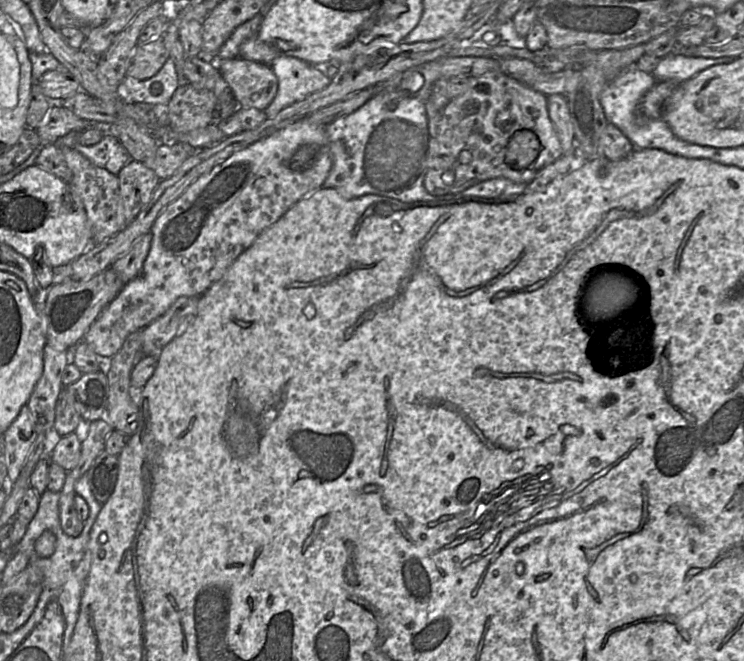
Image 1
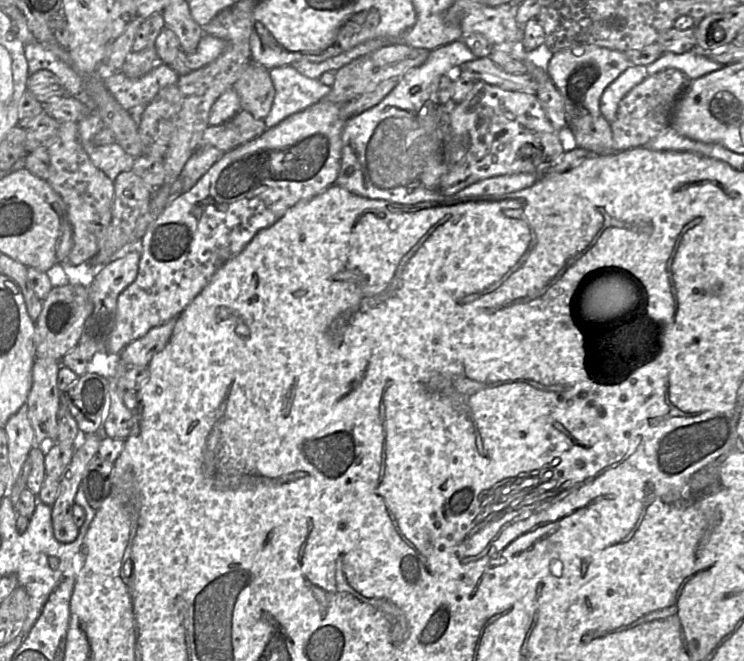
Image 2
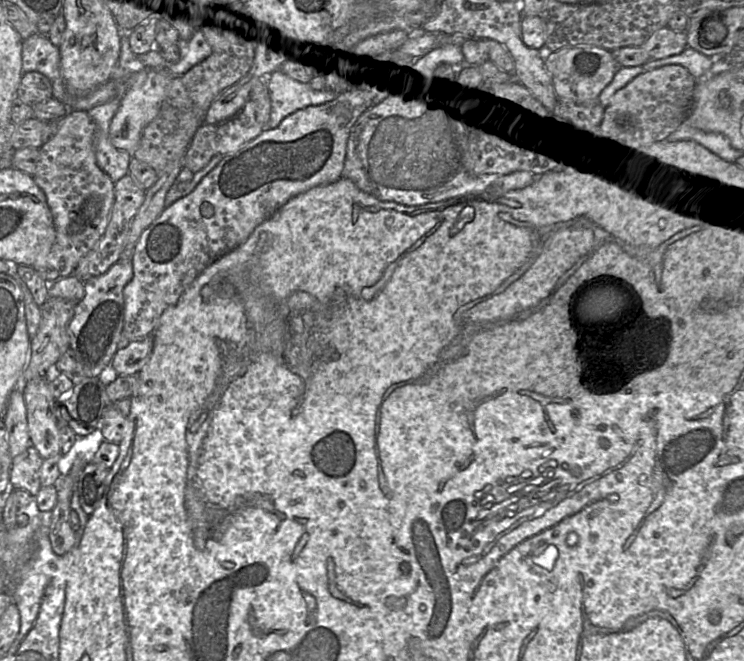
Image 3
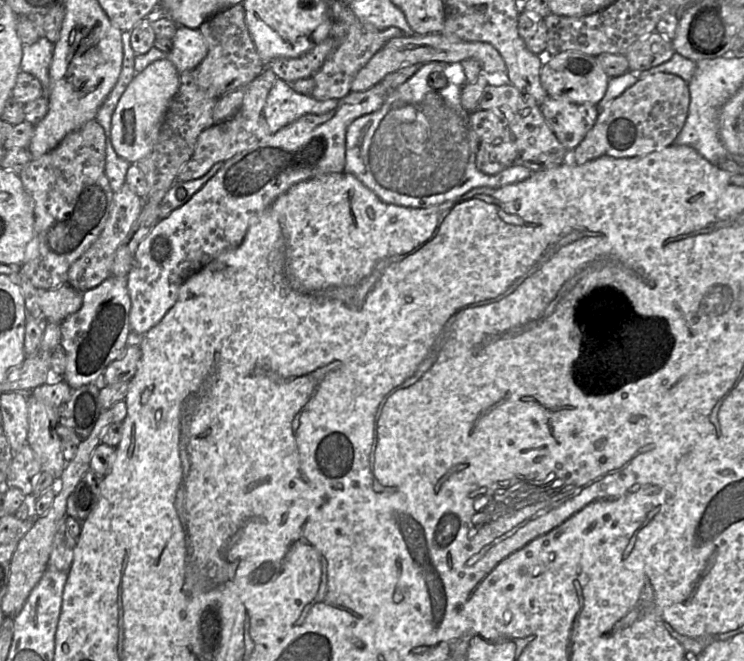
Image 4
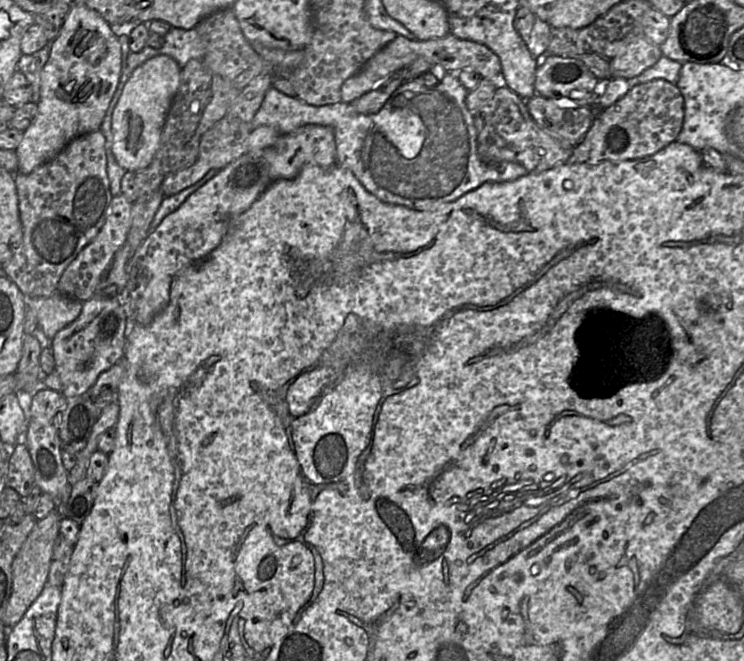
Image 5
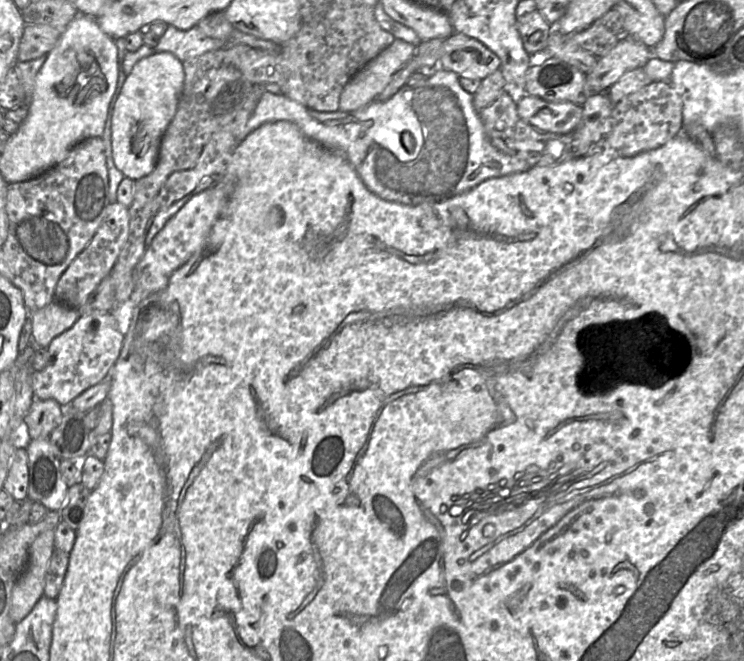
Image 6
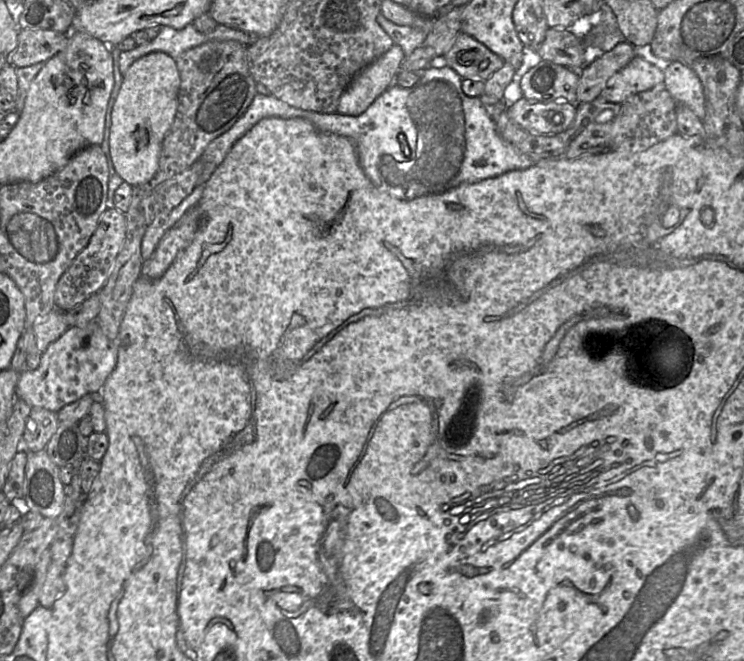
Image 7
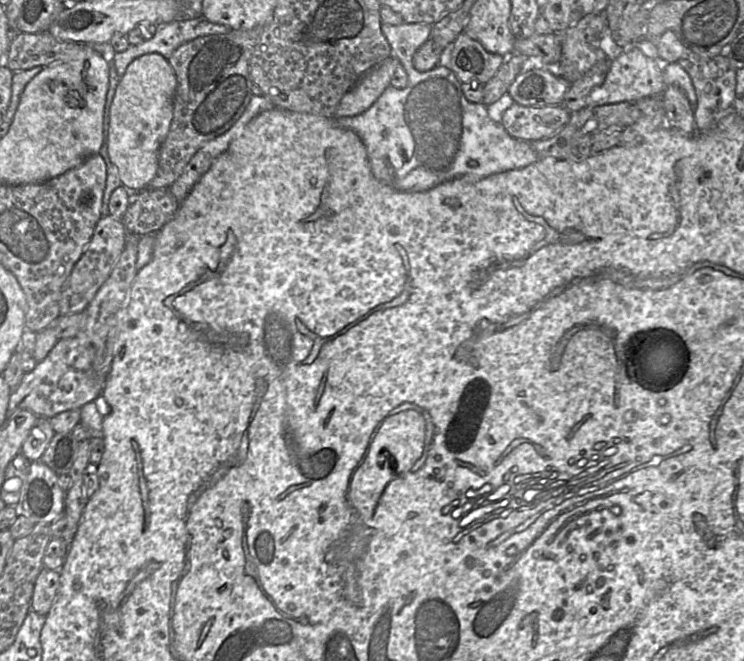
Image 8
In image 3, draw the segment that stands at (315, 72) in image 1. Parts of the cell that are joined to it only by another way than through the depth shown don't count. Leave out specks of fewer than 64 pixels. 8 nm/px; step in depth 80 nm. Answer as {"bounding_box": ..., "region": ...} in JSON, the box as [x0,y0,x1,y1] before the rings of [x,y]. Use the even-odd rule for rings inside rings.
{"bounding_box":[264,70,336,129],"region":[[[280,70],[267,77],[271,101],[269,121],[264,129],[274,129],[290,114],[309,106],[329,102],[336,91],[312,91],[305,82],[297,81]]]}

